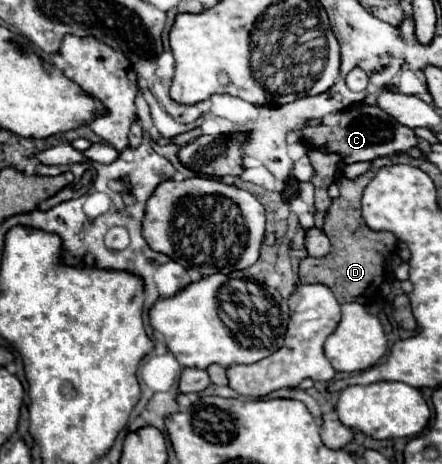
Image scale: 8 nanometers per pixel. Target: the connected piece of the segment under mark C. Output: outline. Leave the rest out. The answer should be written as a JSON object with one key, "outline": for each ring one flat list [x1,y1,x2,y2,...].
{"outline":[[360,106,352,112,344,112,340,122,336,126,306,126,304,130,298,132,300,140,308,142,308,148,324,148,330,154,340,154,344,164,354,164,354,162,372,162,376,158,392,156,392,154,402,154,410,148,416,146,418,138,412,132,412,128,406,128,398,124,394,118,384,114,378,106]]}

